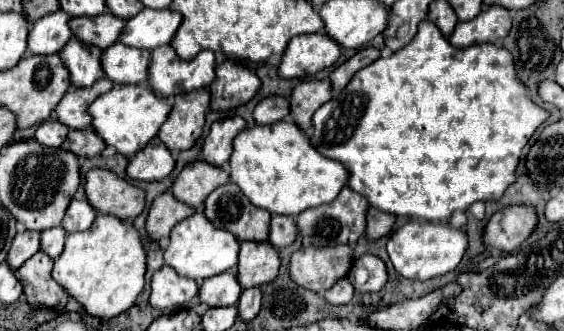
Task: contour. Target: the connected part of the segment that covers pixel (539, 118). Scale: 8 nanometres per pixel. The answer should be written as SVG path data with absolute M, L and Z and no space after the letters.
M422 21L418 27L418 33L404 49L392 53L390 57L380 57L368 67L360 69L342 91L334 93L332 99L314 113L312 117L314 133L310 137L310 143L320 155L340 161L348 169L348 187L364 195L372 207L392 215L418 217L424 221L446 221L456 209L466 211L474 201L496 201L504 195L506 187L514 183L514 171L516 171L522 147L528 143L530 135L538 129L538 125L542 125L546 119L548 119L548 113L526 97L526 87L520 83L520 79L516 79L512 55L508 55L504 47L484 43L484 45L472 45L466 49L456 49L448 43L448 39L438 31L434 23Z

